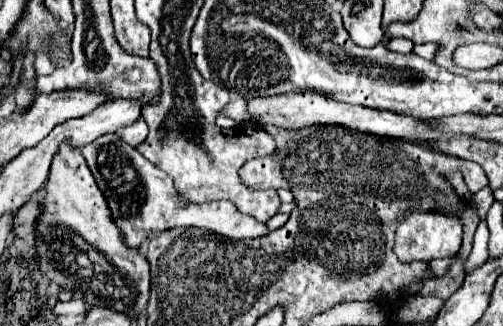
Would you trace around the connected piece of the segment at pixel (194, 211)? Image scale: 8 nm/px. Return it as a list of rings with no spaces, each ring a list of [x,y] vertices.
[[[103,135],[93,143],[85,145],[83,157],[93,171],[93,177],[101,191],[107,195],[109,207],[113,211],[115,223],[125,235],[129,247],[141,247],[151,231],[165,231],[173,227],[201,227],[221,233],[231,239],[255,239],[265,235],[265,225],[249,215],[241,215],[231,201],[209,201],[209,203],[187,203],[173,187],[173,179],[153,165],[149,159],[141,157],[133,147],[125,145],[117,135]]]

